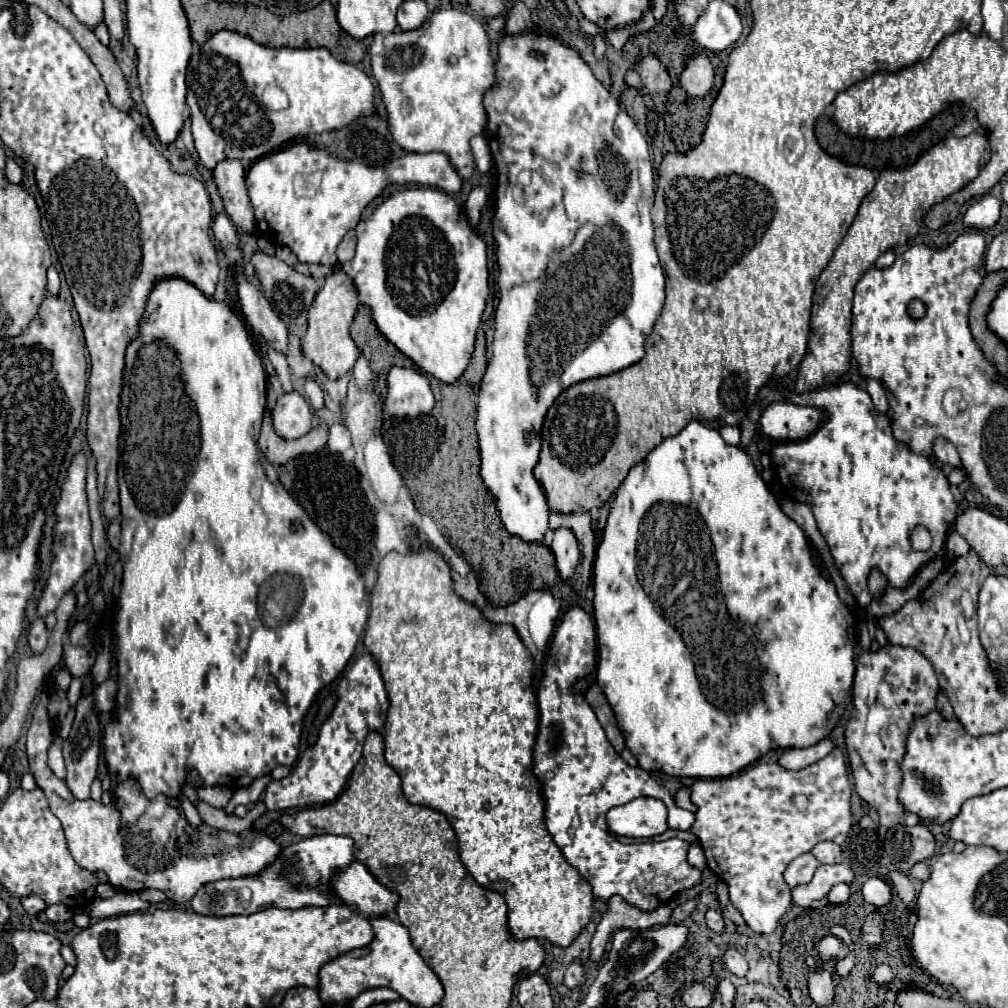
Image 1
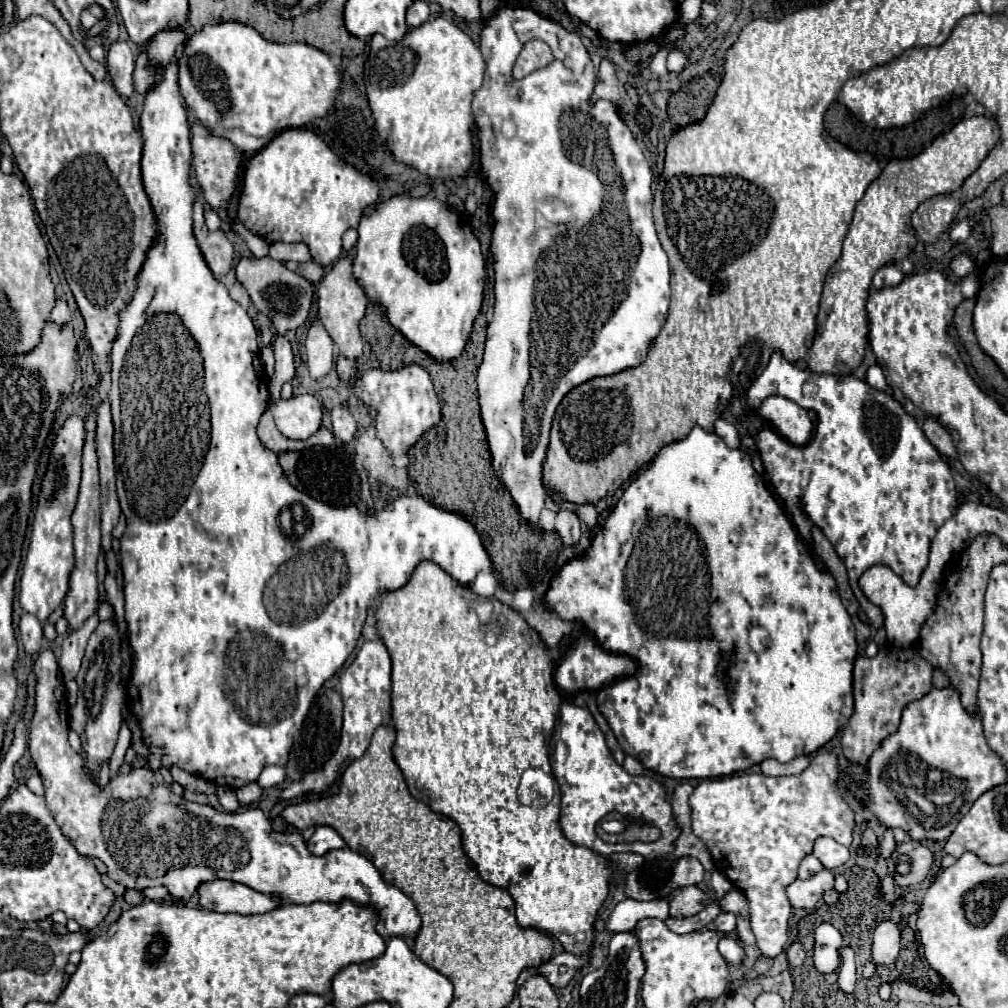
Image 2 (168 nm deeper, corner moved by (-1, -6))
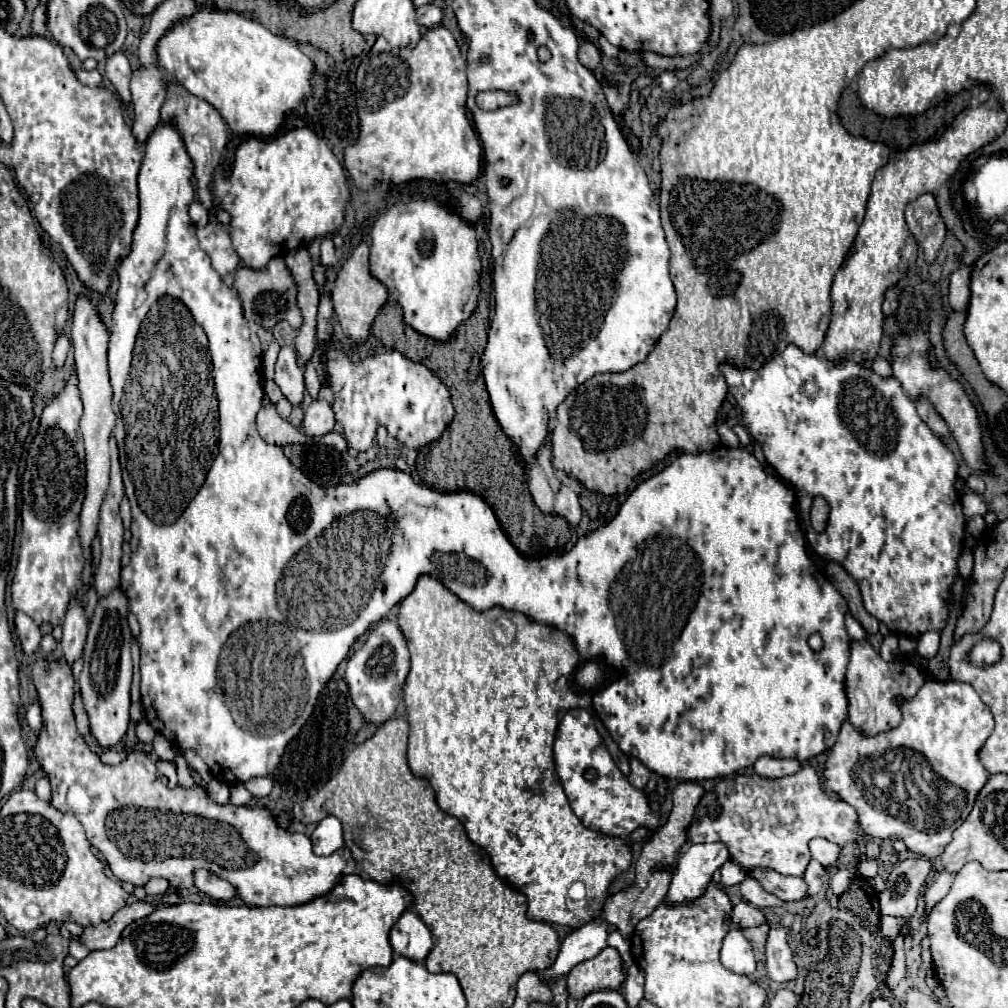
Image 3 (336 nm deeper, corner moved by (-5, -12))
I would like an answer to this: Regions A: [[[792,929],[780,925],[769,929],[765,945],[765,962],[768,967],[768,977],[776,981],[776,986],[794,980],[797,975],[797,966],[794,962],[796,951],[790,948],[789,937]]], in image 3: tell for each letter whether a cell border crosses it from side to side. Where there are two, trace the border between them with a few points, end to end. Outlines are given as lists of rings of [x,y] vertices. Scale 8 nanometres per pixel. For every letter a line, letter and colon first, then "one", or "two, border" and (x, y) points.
A: one

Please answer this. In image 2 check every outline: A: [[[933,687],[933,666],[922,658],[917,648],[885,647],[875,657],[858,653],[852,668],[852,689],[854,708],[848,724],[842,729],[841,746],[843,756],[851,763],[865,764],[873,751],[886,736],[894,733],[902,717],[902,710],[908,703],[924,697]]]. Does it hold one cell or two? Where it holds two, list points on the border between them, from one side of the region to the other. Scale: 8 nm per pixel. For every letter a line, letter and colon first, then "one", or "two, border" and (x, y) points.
A: one

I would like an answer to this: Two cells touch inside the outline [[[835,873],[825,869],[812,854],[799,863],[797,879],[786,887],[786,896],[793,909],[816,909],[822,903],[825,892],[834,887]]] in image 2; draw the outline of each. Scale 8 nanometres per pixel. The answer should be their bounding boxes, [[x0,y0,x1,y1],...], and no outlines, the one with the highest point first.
[[797,854,825,879],[786,869,835,909]]

